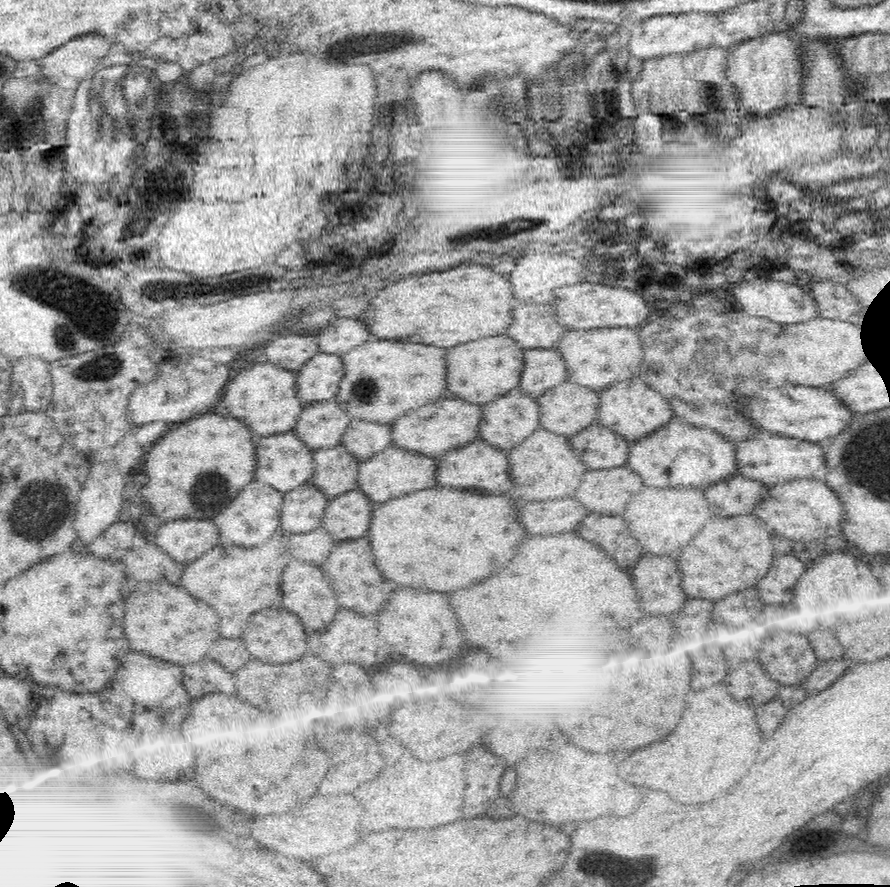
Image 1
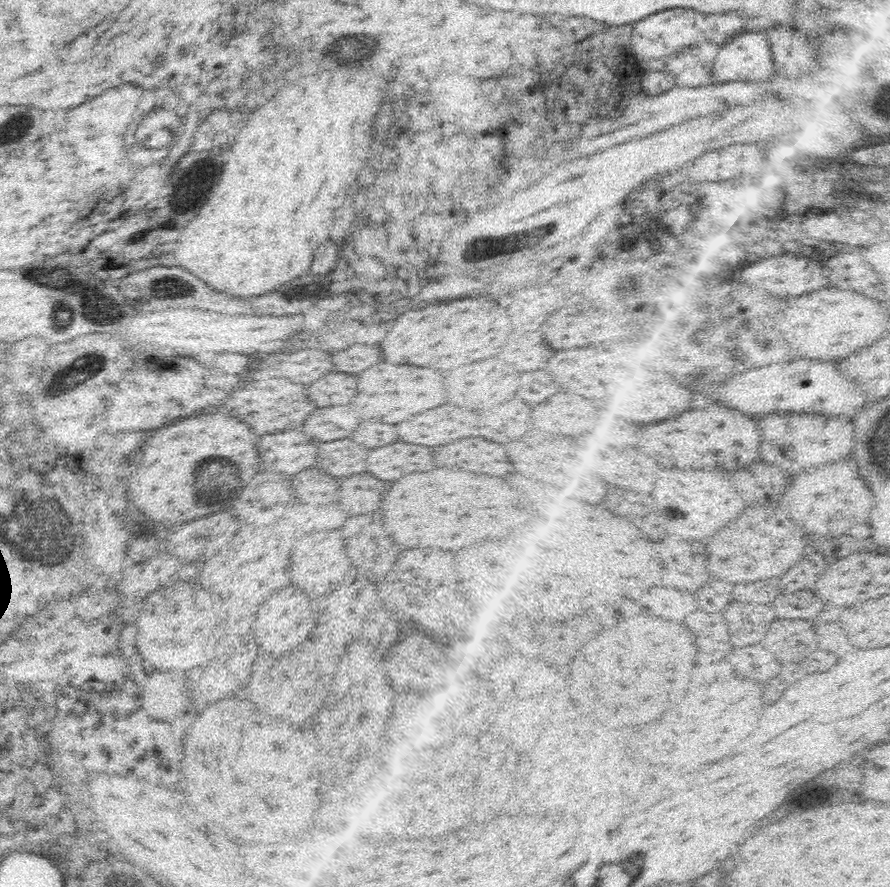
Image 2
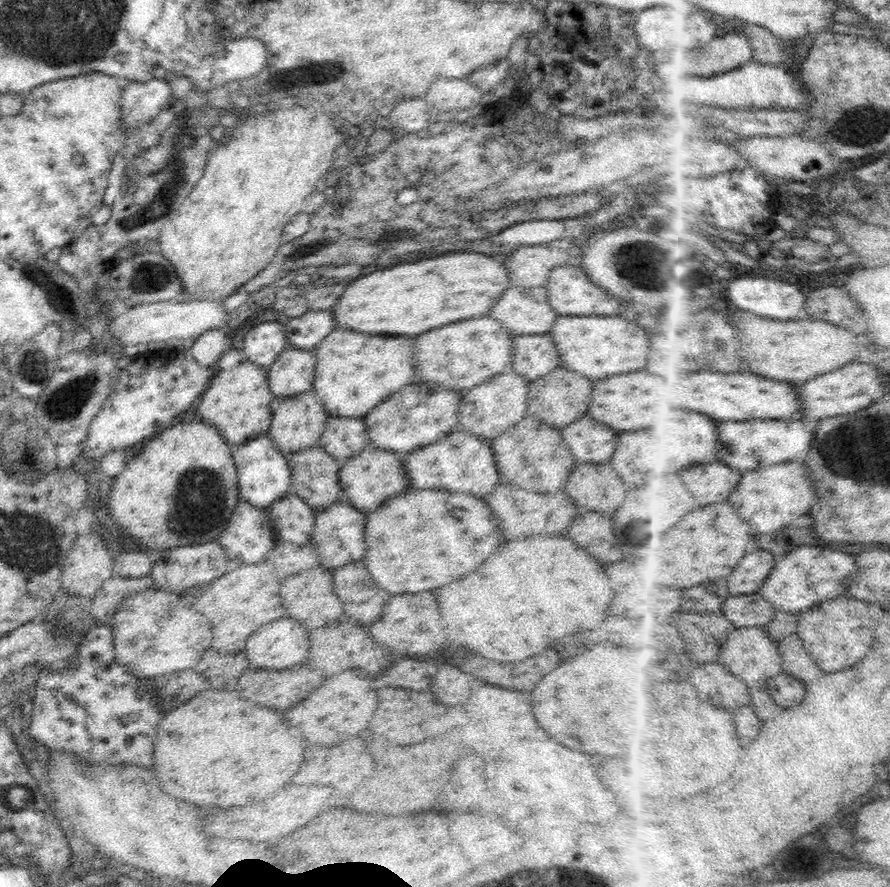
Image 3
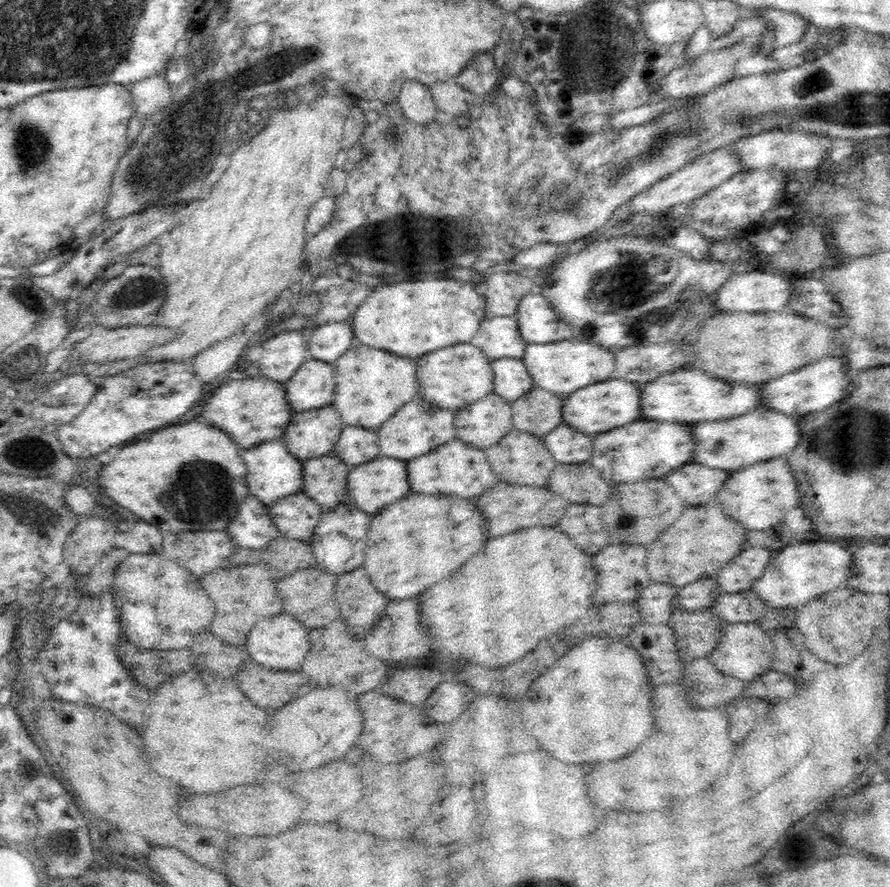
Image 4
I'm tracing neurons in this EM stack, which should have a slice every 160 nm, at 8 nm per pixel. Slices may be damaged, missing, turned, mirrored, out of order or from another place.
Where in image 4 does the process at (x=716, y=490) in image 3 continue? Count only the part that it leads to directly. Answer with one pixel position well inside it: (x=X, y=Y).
(x=696, y=484)

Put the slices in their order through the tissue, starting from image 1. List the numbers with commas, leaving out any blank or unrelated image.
1, 2, 3, 4

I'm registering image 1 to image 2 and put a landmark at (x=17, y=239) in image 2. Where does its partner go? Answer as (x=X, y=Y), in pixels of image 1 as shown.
(x=7, y=237)

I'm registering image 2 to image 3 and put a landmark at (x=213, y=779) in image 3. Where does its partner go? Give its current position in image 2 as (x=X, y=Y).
(x=225, y=802)

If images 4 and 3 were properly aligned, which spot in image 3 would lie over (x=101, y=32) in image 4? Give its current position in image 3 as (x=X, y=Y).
(x=91, y=27)

